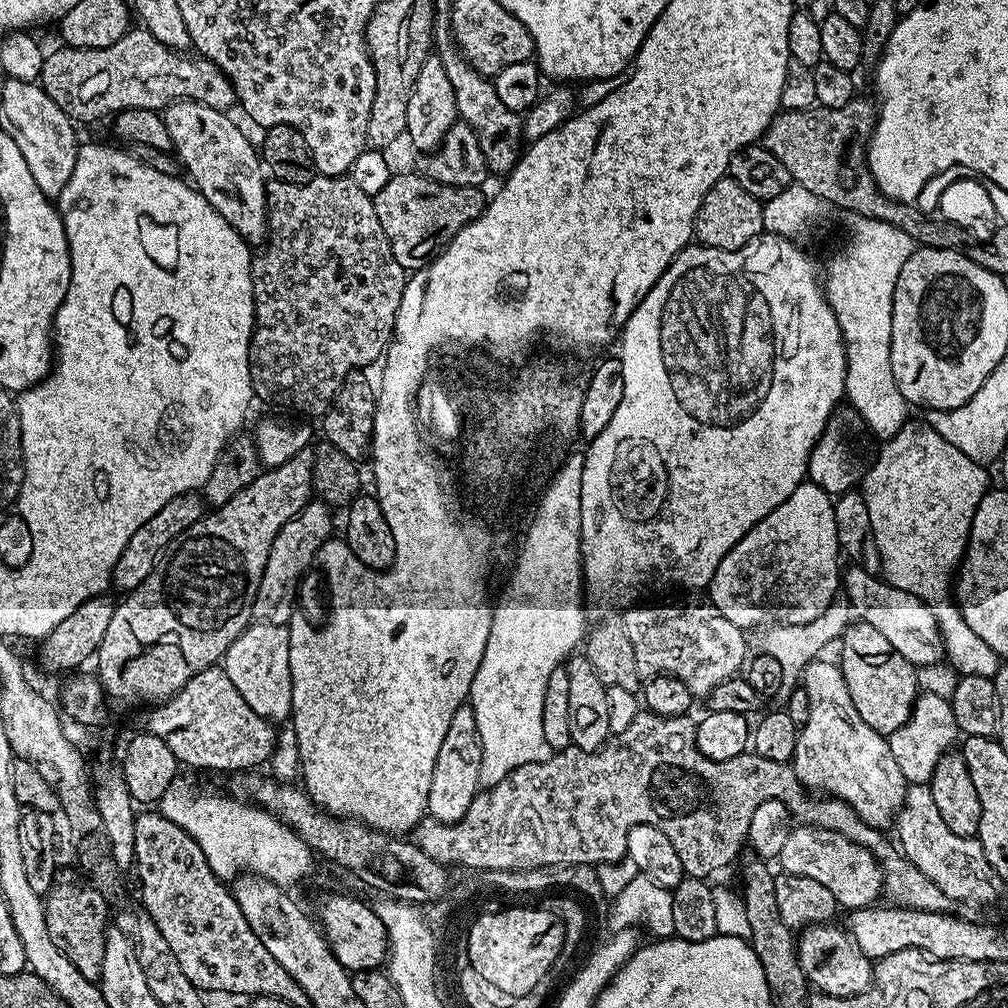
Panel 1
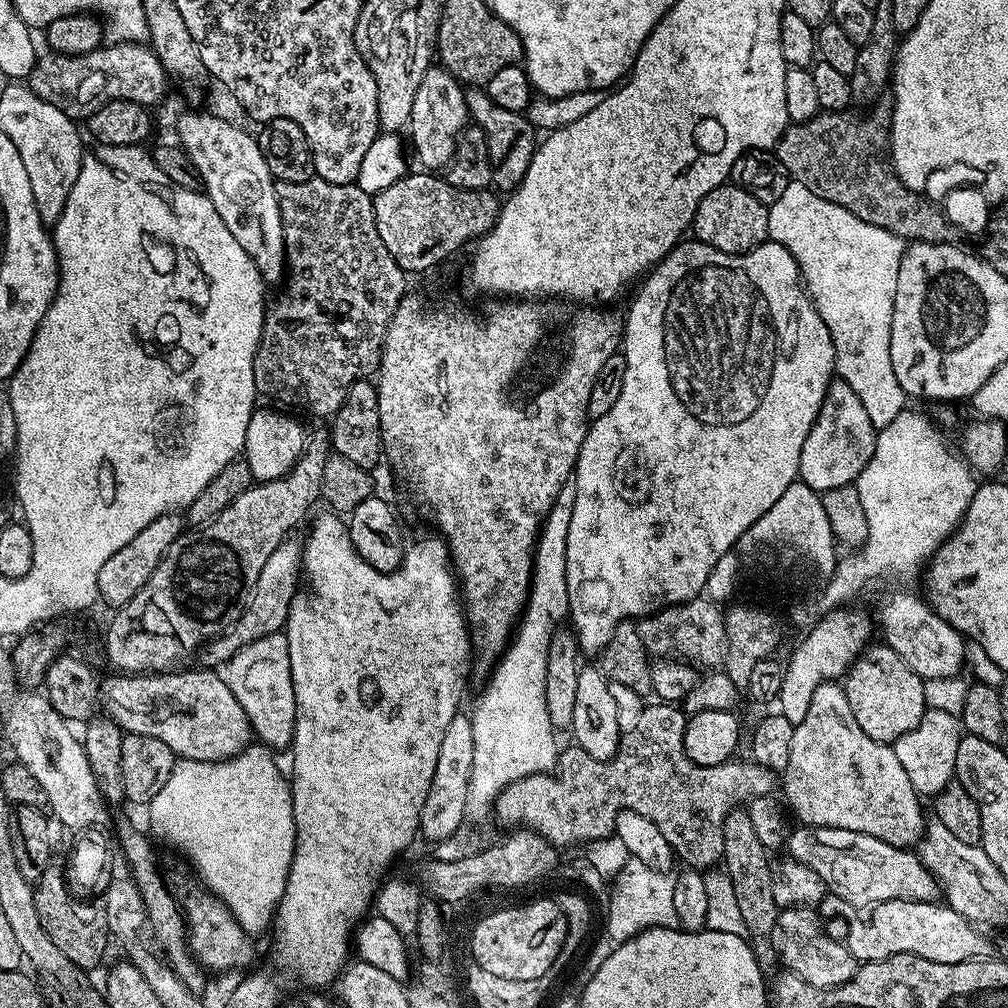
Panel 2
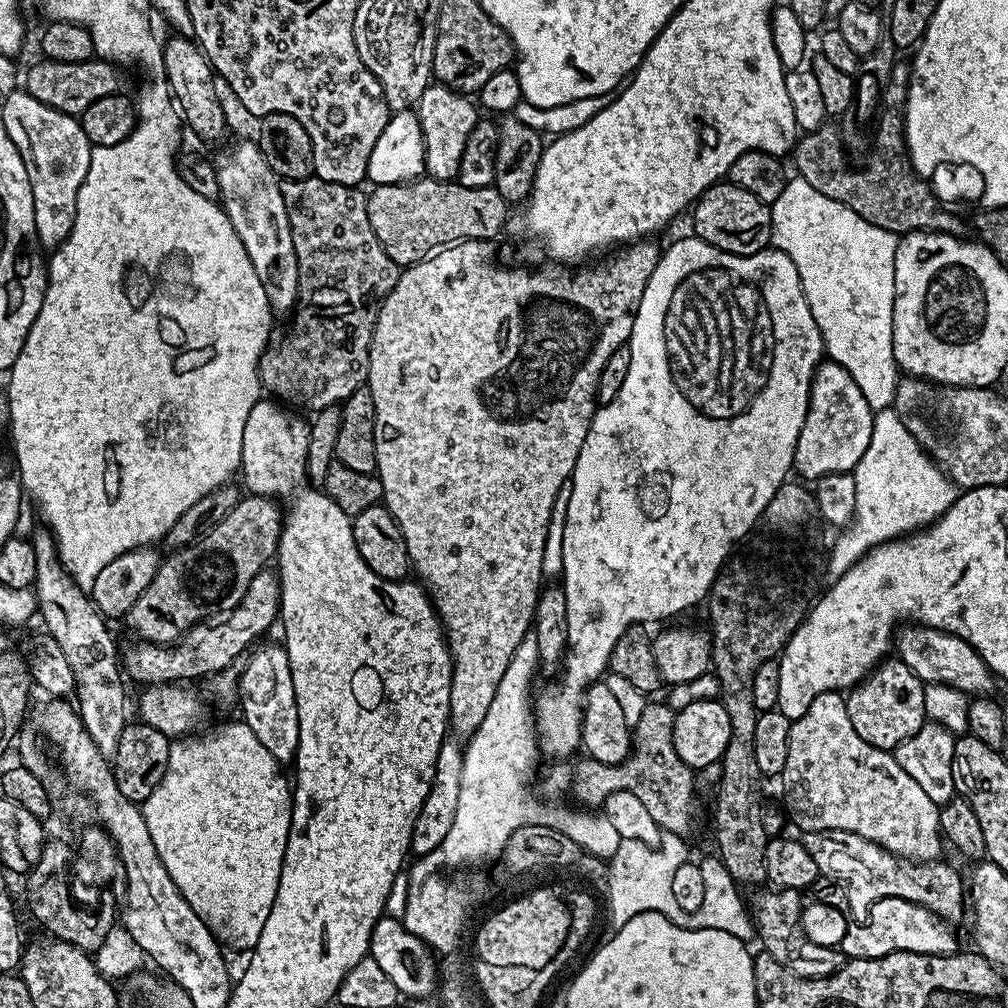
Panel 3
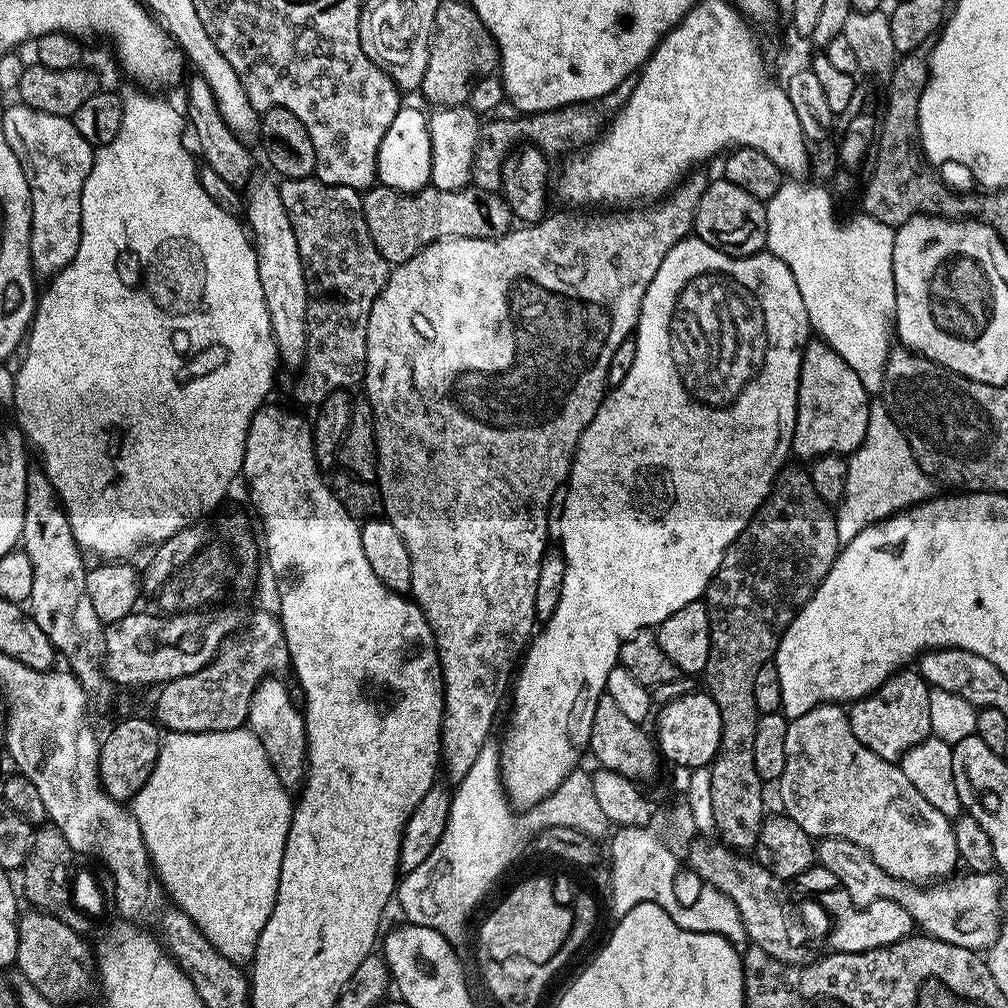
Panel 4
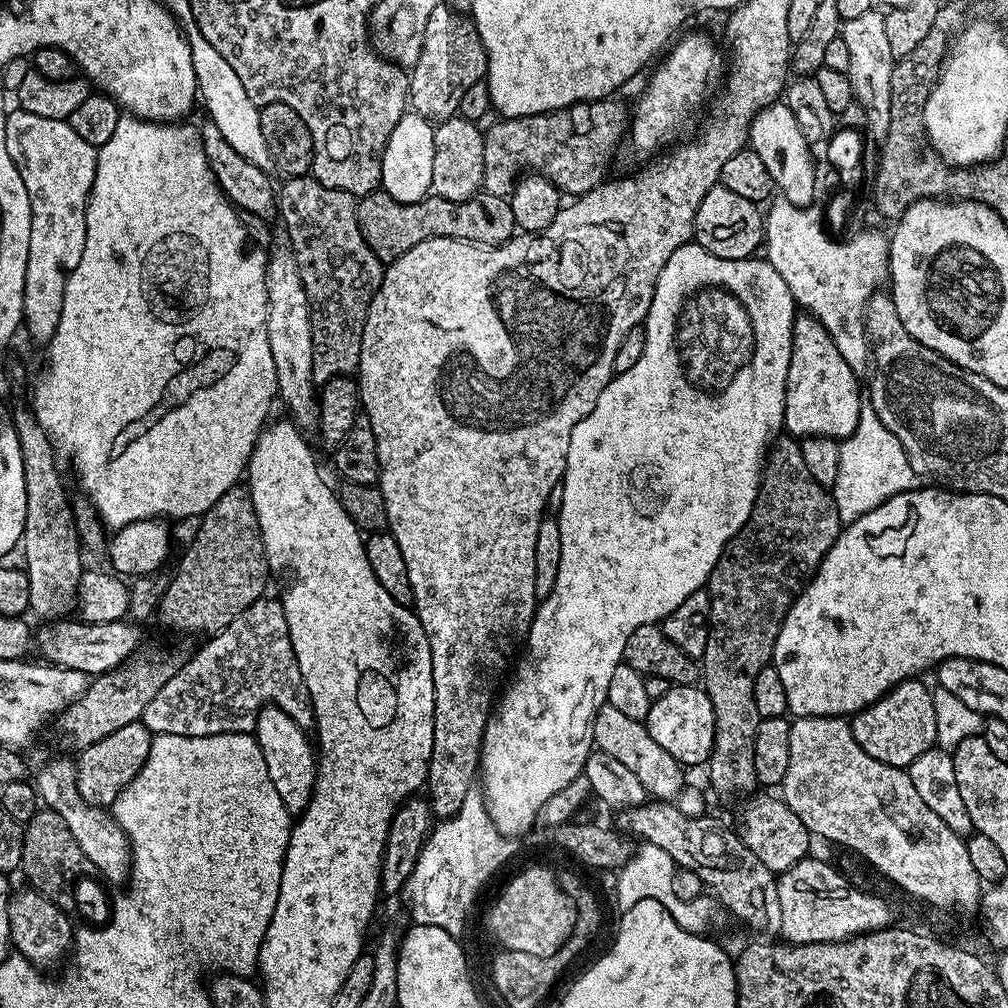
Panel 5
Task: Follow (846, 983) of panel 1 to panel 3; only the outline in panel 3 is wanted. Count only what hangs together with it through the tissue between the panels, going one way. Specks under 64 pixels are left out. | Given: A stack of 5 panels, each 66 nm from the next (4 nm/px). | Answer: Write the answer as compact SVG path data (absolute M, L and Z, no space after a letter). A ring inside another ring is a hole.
M783 888L771 890L772 892L762 895L754 910L754 923L757 937L762 940L767 955L791 970L795 976L817 980L823 976L830 976L837 972L845 963L846 957L842 951L833 948L823 948L805 939L798 924L798 905L796 896L799 896L799 889Z

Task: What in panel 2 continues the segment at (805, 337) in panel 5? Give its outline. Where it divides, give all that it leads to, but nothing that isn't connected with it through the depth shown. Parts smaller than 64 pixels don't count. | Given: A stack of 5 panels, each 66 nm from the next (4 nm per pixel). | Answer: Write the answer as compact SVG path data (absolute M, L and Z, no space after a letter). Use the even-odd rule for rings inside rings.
M833 379L828 385L827 396L823 400L822 409L819 410L819 418L810 428L810 434L802 444L802 452L799 455L799 481L807 485L809 491L824 493L826 490L837 486L855 483L860 476L866 462L873 456L876 445L877 429L872 424L866 408L858 398L858 394L842 379Z

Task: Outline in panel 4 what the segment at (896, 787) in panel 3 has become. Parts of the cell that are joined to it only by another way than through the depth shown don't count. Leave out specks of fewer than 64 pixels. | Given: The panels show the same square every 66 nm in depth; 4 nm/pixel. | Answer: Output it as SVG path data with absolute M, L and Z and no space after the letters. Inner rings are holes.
M839 703L819 704L797 720L788 721L786 770L782 770L778 787L783 815L798 822L808 836L833 836L854 842L856 846L862 846L882 870L899 880L927 886L951 877L957 871L960 855L952 833L953 821L926 802L926 798L914 788L914 782L906 778L899 763L878 758L874 750L866 750L866 746L854 738L848 713Z

